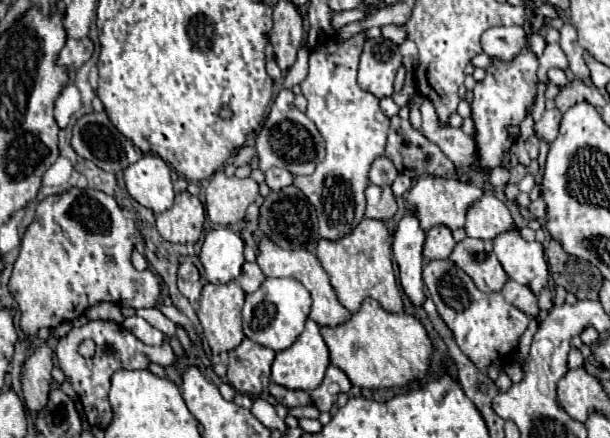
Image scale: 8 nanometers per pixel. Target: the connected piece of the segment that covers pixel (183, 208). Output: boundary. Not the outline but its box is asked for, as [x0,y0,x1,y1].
[156,192,206,244]

